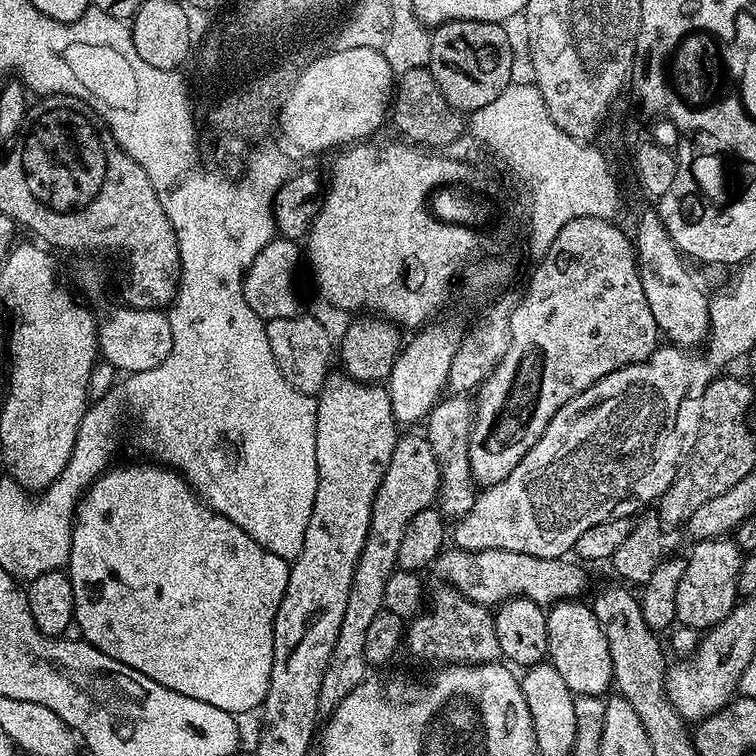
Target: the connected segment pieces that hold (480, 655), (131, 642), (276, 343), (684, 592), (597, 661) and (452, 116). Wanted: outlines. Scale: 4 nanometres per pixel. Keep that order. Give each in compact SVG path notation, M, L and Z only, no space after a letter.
M445 584L439 585L439 587L433 596L431 593L428 607L418 616L413 617L407 625L406 648L409 648L416 657L438 662L437 664L481 664L497 661L501 655L493 613L485 605L474 603L473 600L466 598L456 588Z
M159 462L151 463L128 464L125 468L109 467L88 487L76 505L70 558L66 565L74 590L74 619L82 626L83 639L102 650L102 654L110 654L110 658L146 674L146 678L154 678L154 682L166 686L166 690L178 690L178 694L186 694L186 698L210 702L210 706L218 706L218 710L233 714L252 712L255 708L257 711L263 705L266 690L270 686L270 666L274 658L274 618L286 590L289 561L278 558L278 554L254 542L246 530L234 526L230 518L209 508L179 472Z
M301 314L290 318L274 318L265 323L266 342L270 342L270 354L274 354L274 362L278 362L278 370L282 370L282 378L307 396L319 396L322 386L330 375L328 363L334 360L334 336L320 320Z
M732 538L697 540L691 546L692 553L687 553L682 582L678 582L674 598L676 619L685 628L707 630L722 622L738 602L736 579L742 553Z
M569 598L556 601L547 613L548 660L554 670L558 670L576 696L604 696L614 684L610 646L606 646L606 634L602 634L602 626L598 626L591 607L583 599Z
M427 67L406 70L395 81L394 95L391 98L390 120L396 123L405 141L428 150L444 150L460 135L466 132L466 120L461 113L446 102L442 90L438 90L438 82L434 82Z

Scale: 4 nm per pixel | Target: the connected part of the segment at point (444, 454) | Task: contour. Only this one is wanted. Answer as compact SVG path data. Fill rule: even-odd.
M448 394L436 401L426 417L426 435L430 442L430 450L434 450L440 467L438 511L441 516L452 522L458 522L463 516L470 514L470 506L474 506L478 495L478 485L472 478L468 457L468 433L473 415L474 400L471 395Z

